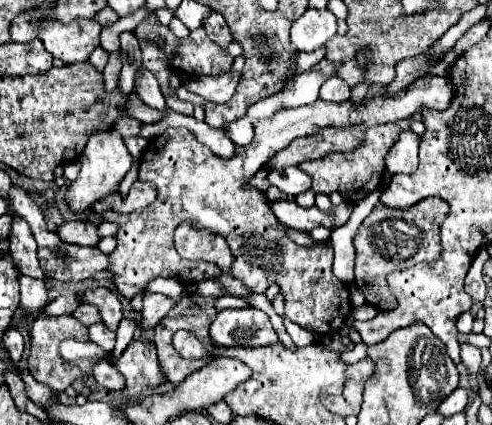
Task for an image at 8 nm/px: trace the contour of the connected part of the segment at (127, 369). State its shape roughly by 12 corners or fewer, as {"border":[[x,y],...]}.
{"border":[[132,341],[116,369],[124,399],[164,383],[156,347]]}

